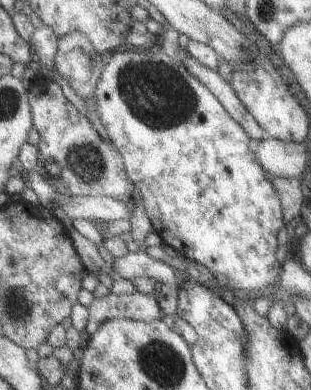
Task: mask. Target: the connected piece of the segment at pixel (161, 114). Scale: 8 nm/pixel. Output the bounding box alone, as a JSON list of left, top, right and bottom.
[92,43,286,296]

